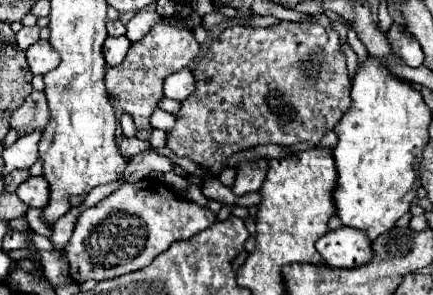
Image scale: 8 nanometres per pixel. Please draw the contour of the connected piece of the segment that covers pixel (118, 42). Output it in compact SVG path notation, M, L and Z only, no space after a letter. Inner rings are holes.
M108 37L106 43L104 43L106 67L118 65L126 57L128 49L130 49L130 41L126 37Z

